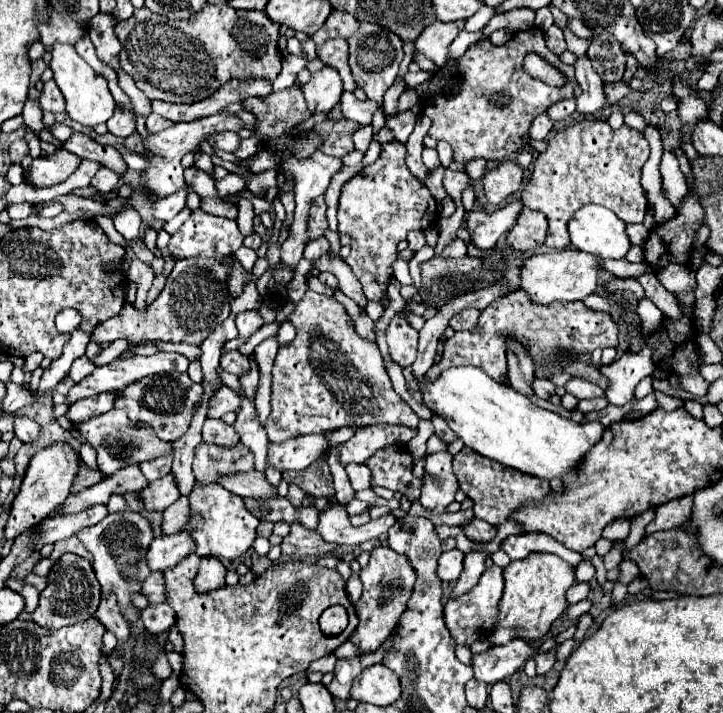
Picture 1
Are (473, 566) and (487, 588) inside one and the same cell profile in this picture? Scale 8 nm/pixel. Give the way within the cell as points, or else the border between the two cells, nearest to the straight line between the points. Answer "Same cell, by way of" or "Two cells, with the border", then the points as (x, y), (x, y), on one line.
Two cells, with the border (452, 599), (460, 598), (472, 592), (486, 570)

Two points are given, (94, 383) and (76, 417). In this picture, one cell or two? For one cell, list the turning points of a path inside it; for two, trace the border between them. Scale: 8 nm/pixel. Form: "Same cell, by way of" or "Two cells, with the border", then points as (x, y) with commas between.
Two cells, with the border (69, 405), (74, 404), (77, 400), (95, 397), (105, 392), (119, 392)

